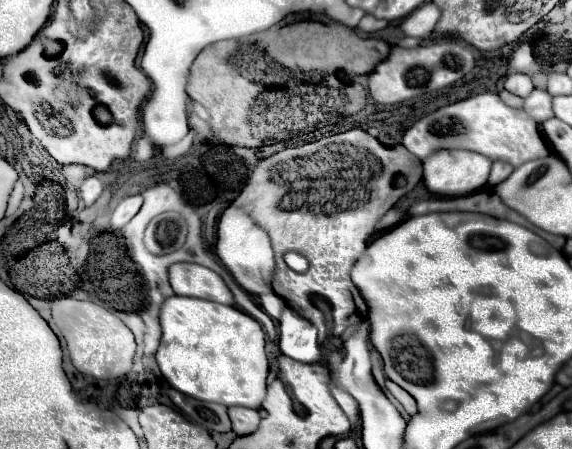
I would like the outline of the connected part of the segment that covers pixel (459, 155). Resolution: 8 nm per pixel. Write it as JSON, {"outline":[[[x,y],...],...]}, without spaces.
{"outline":[[[439,150],[423,160],[423,180],[433,194],[465,196],[487,184],[491,160],[471,150]]]}

